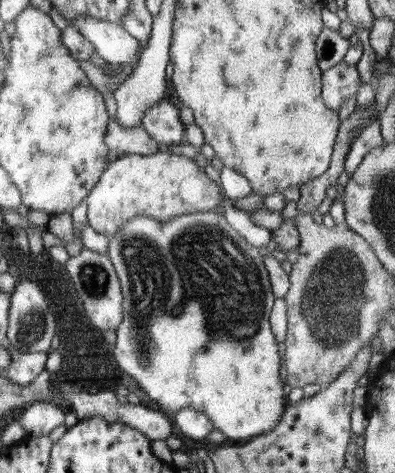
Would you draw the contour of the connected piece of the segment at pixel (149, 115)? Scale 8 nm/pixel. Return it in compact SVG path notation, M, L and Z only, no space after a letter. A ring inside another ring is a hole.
M167 98L155 102L145 110L141 118L141 128L155 140L163 144L181 144L185 138L185 124L179 120L179 110L175 110Z

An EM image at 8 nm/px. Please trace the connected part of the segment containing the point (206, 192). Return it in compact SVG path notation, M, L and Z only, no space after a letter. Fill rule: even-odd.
M159 150L147 156L123 154L109 162L95 188L87 194L87 226L103 238L111 238L119 226L137 216L147 216L155 222L169 222L185 214L213 212L215 208L223 210L219 190L217 182L209 180L205 170L181 154Z

